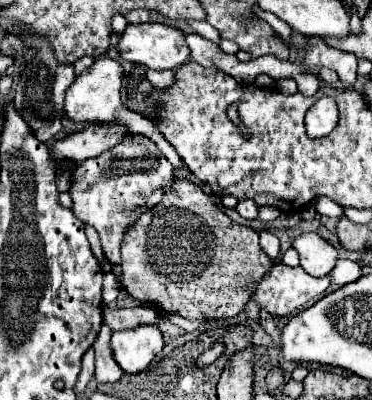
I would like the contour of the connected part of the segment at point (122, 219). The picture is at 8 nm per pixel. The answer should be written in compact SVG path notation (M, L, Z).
M130 135L102 155L78 163L70 177L68 193L72 197L74 215L98 231L106 259L112 265L120 265L120 243L124 233L144 211L150 211L162 201L166 189L174 185L174 179L174 167L158 151L156 143L144 135Z

